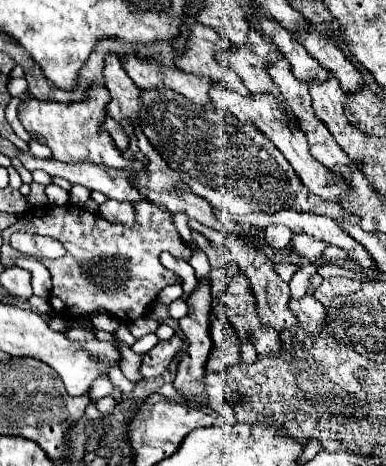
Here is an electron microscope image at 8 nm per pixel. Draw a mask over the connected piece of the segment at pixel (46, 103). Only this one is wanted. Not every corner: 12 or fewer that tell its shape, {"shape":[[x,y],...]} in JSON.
{"shape":[[90,86],[82,102],[32,94],[18,118],[56,160],[138,172],[100,130],[110,92]]}

